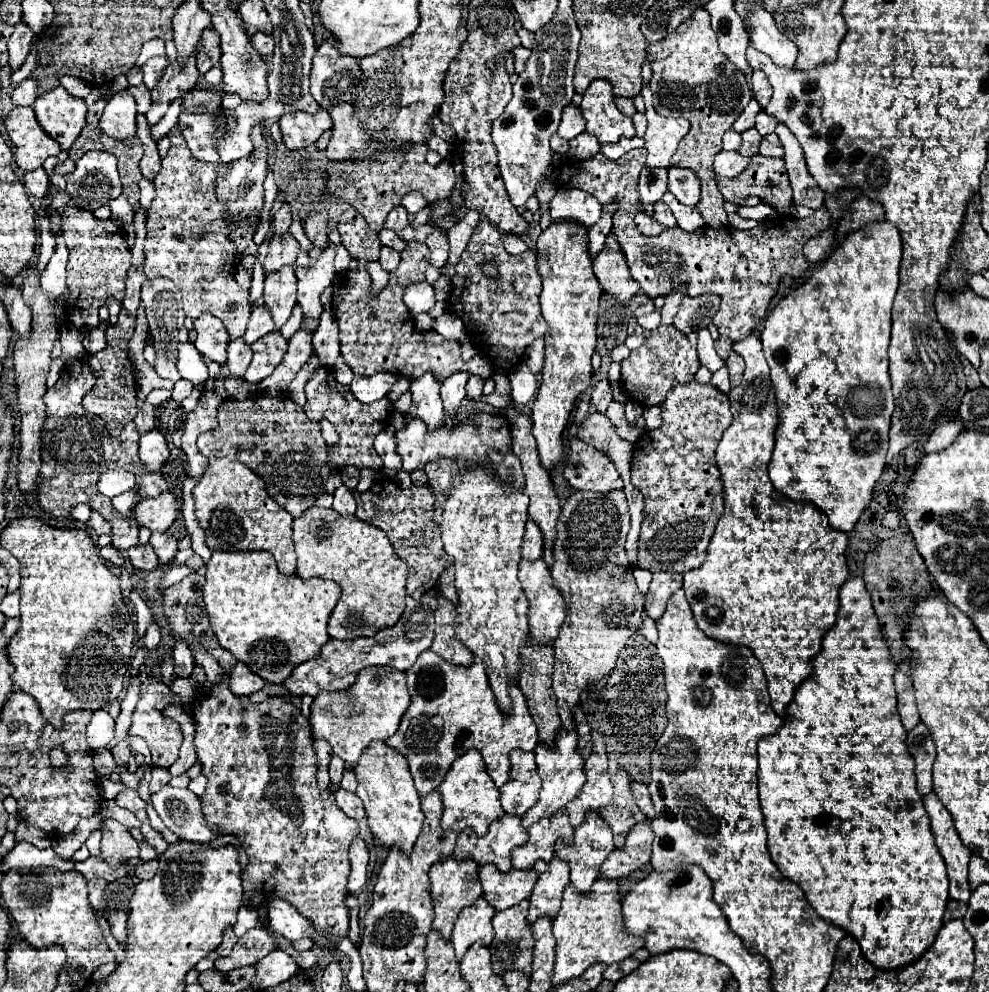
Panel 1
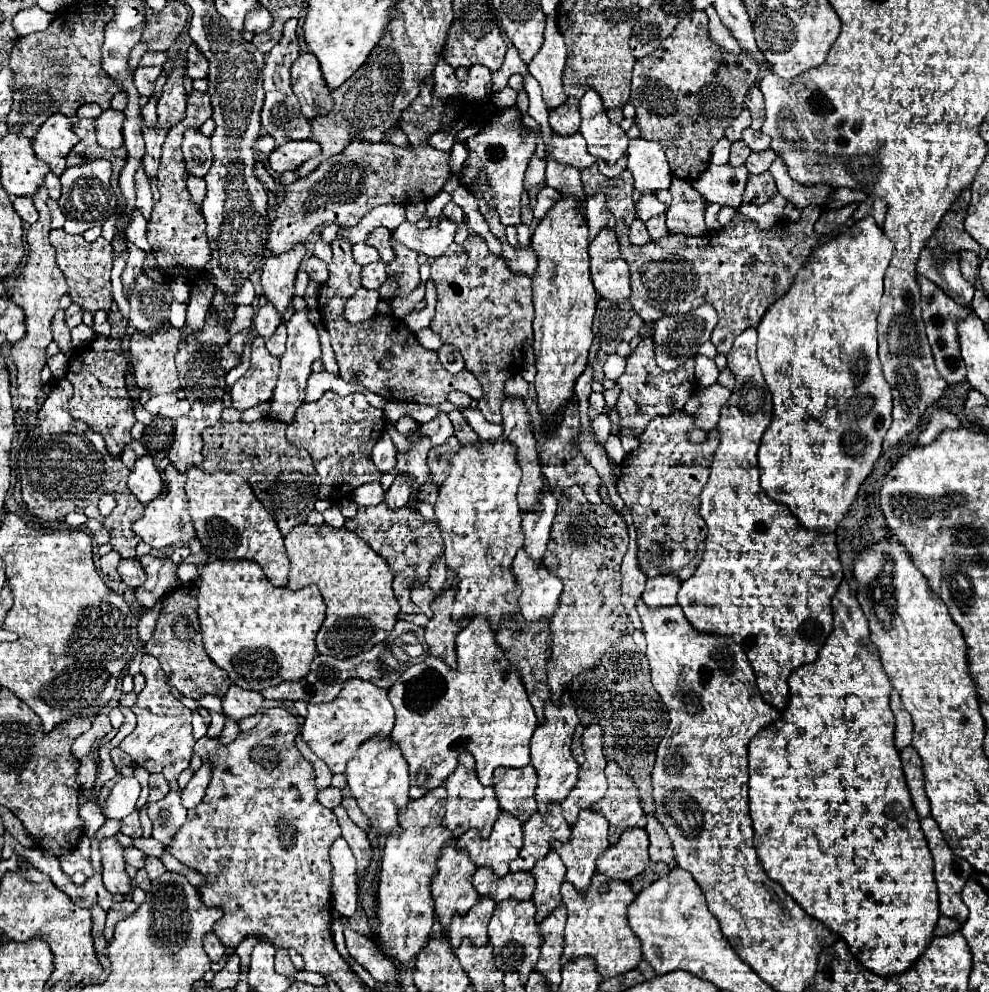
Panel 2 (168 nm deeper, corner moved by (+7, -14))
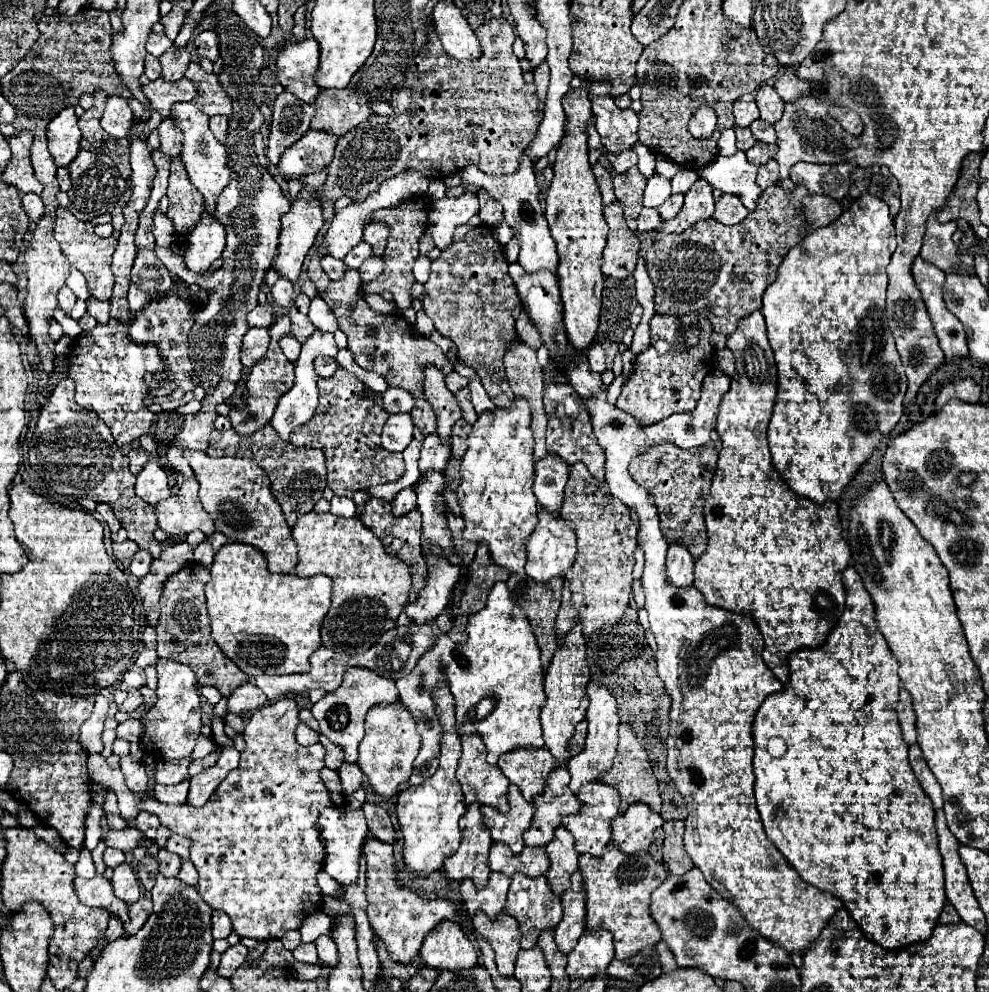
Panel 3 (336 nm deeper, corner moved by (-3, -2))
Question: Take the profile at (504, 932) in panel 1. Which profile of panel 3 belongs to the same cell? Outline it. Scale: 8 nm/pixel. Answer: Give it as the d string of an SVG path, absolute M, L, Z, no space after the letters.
M515 874L511 888L509 888L509 896L505 902L505 912L511 914L521 930L521 942L519 946L523 950L527 948L535 948L537 946L537 938L543 930L547 928L555 928L557 922L563 918L563 910L561 910L561 900L559 896L551 894L551 888L547 884L545 876L537 876L537 878L529 878L523 874Z

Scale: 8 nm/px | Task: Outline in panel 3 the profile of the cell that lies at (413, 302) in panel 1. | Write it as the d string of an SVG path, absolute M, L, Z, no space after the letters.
M421 256L421 258L415 262L415 266L413 266L415 280L421 282L421 284L425 284L425 282L429 280L429 270L431 270L431 262L429 262L429 258L427 258L427 256Z

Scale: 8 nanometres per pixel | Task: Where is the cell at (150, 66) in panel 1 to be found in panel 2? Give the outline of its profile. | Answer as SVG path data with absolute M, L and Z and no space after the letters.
M149 66L149 68L137 68L135 70L135 86L139 90L141 96L151 96L153 92L153 86L155 86L155 80L159 78L161 74L161 66Z

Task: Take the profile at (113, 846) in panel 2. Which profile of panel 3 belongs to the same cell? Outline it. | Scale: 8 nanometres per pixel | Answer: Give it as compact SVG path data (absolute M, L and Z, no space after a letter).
M123 862L115 868L113 872L113 878L111 878L111 884L113 884L113 890L117 894L117 898L133 904L139 900L141 896L141 886L139 886L139 878L133 870L133 866L129 862Z

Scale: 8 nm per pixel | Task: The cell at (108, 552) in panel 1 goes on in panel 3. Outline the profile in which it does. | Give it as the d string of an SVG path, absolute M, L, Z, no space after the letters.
M125 540L125 542L121 542L121 544L113 544L113 556L117 558L117 562L119 562L119 566L121 566L123 570L129 568L131 558L133 558L133 554L135 554L137 550L139 550L139 548L137 548L131 540Z

